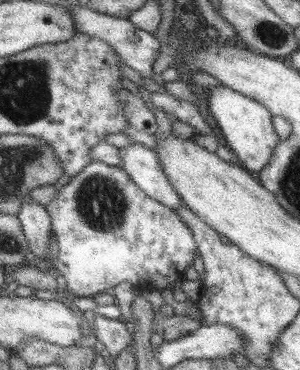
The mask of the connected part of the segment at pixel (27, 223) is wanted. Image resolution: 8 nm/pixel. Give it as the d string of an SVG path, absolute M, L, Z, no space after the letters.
M28 198L22 200L21 209L16 216L20 222L28 250L35 258L45 260L48 240L51 236L50 218L43 206L33 203Z

